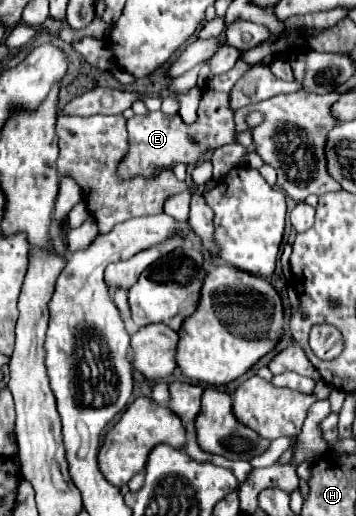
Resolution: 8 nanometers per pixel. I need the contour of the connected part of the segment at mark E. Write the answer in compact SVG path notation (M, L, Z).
M238 59L238 63L224 75L216 75L202 93L198 119L192 125L184 125L180 115L164 115L162 111L146 113L146 115L134 115L128 119L128 141L130 141L130 153L124 163L120 163L120 175L124 179L130 179L132 175L156 175L158 169L172 167L176 163L194 165L208 149L214 151L216 147L222 147L226 143L234 143L234 121L228 117L228 91L234 87L234 83L244 75L248 69L246 63Z

